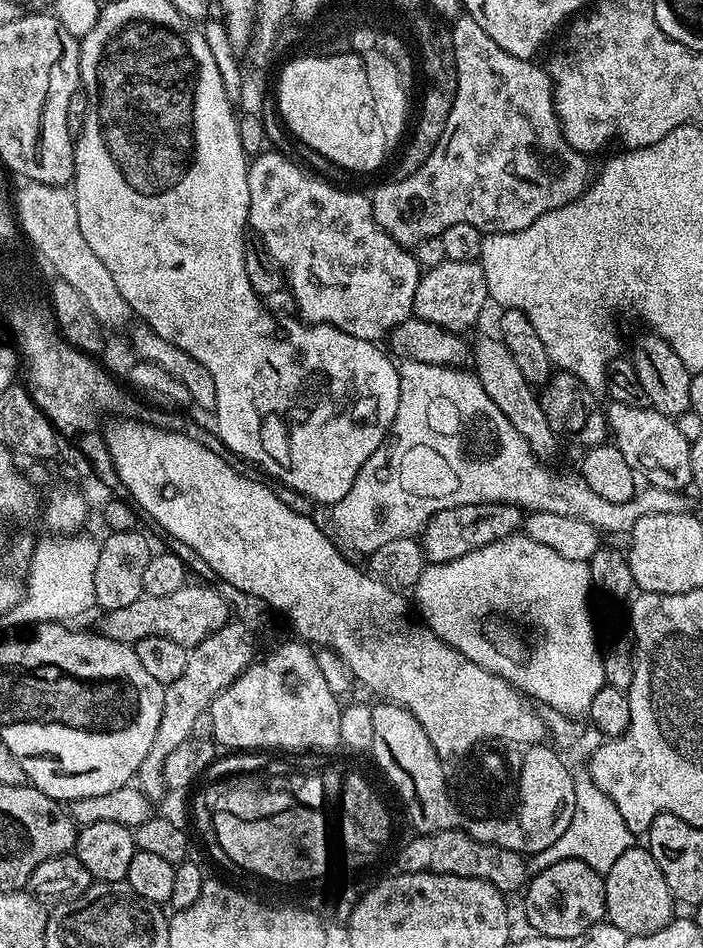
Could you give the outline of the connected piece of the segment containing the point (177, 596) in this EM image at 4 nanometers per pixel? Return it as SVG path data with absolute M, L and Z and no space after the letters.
M185 583L183 588L174 590L174 594L165 596L139 596L130 606L121 606L119 610L103 613L99 635L110 638L119 644L135 646L142 638L157 636L170 638L170 642L178 642L186 649L198 646L210 634L214 634L223 624L229 623L228 604L224 596L214 586L203 583Z

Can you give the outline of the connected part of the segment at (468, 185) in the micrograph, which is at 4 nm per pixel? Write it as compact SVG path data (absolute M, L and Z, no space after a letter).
M461 14L454 20L452 36L454 60L458 66L458 90L455 112L452 112L451 120L447 120L433 153L416 173L406 178L405 181L389 179L381 188L370 192L372 213L376 219L376 225L386 234L390 234L390 238L394 238L396 244L409 250L415 249L416 245L421 244L426 238L440 236L450 226L454 226L458 222L466 222L469 226L478 226L478 230L485 234L526 230L526 226L533 224L542 214L560 208L569 200L575 200L576 197L582 195L590 183L590 172L588 176L589 157L585 153L575 152L566 142L564 131L560 129L560 120L556 117L556 103L552 101L553 82L548 77L547 71L541 65L539 68L538 65L532 64L536 62L531 59L523 60L502 50L502 46L498 46L498 42L494 42L494 38L490 38L490 34L486 34L486 30L482 30L482 26L478 26L478 22L474 22L474 18L470 18L466 14Z

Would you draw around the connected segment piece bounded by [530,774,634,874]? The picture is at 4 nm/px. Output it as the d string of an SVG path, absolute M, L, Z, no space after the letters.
M577 775L576 805L574 806L574 818L570 826L566 826L566 834L554 842L554 846L546 846L546 850L535 853L530 860L530 868L533 873L546 870L546 866L554 866L554 862L563 860L581 860L586 862L598 873L606 873L610 866L628 848L633 847L634 833L630 831L622 814L618 812L618 806L614 806L612 799L597 786L591 775Z

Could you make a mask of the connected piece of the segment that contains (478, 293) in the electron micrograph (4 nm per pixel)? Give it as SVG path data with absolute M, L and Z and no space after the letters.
M445 260L442 266L429 268L421 275L418 282L418 290L414 294L412 311L415 319L432 322L434 326L440 326L447 332L464 334L467 333L467 328L479 318L480 311L484 308L484 303L489 303L489 300L486 274L478 262L450 262Z

